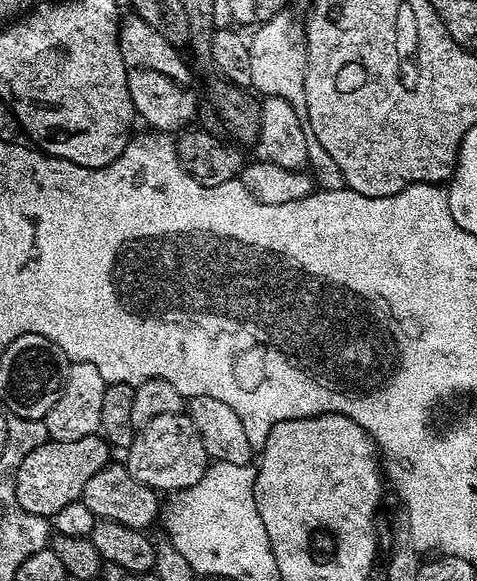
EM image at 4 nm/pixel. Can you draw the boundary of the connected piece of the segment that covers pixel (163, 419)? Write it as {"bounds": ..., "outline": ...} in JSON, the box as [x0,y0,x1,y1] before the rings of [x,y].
{"bounds":[126,412,210,494],"outline":[[[180,412],[158,414],[158,418],[143,425],[126,449],[126,455],[126,467],[130,475],[160,494],[175,494],[194,486],[194,482],[202,479],[210,463],[202,438],[187,415]]]}

